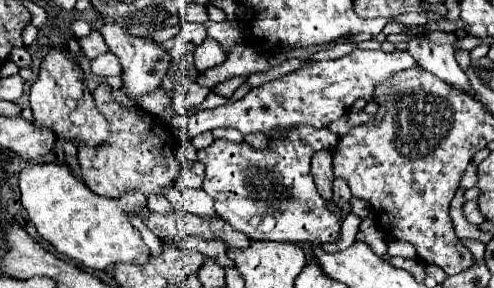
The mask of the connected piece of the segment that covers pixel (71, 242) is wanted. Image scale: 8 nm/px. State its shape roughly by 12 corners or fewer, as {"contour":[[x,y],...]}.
{"contour":[[27,165],[21,205],[37,233],[97,271],[147,261],[129,189],[95,195],[67,165]]}

